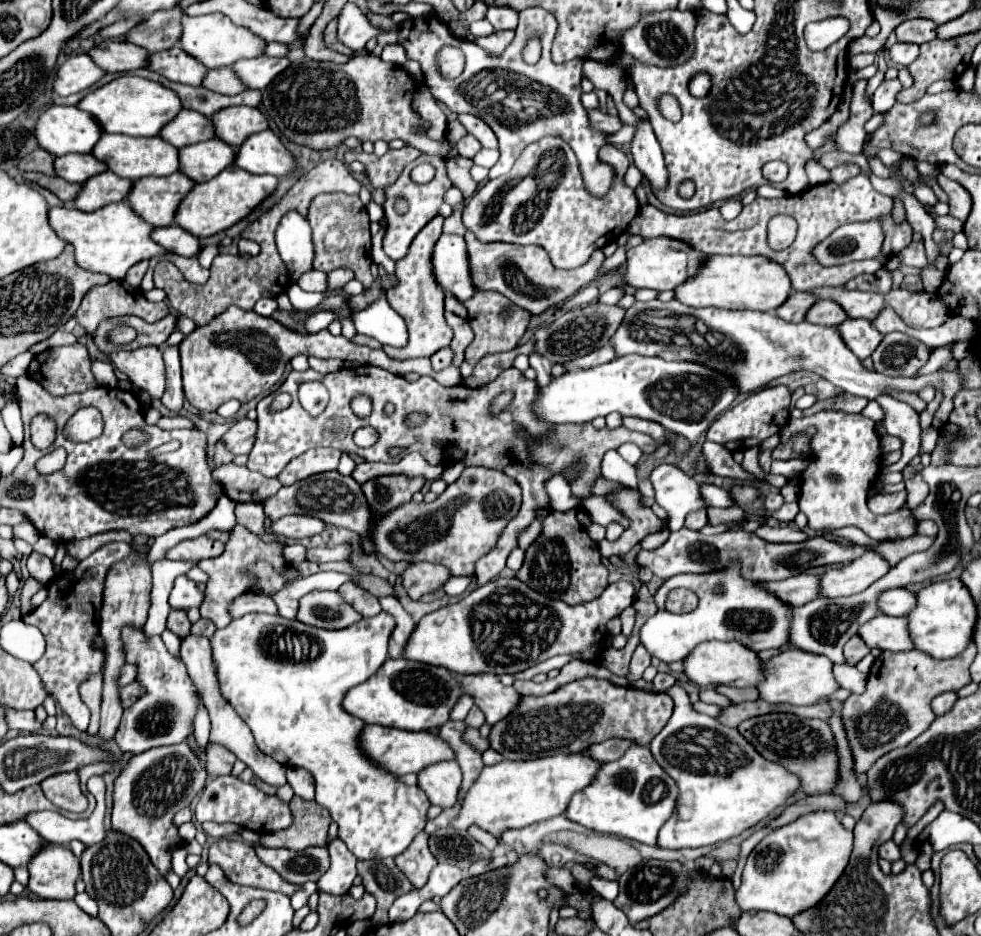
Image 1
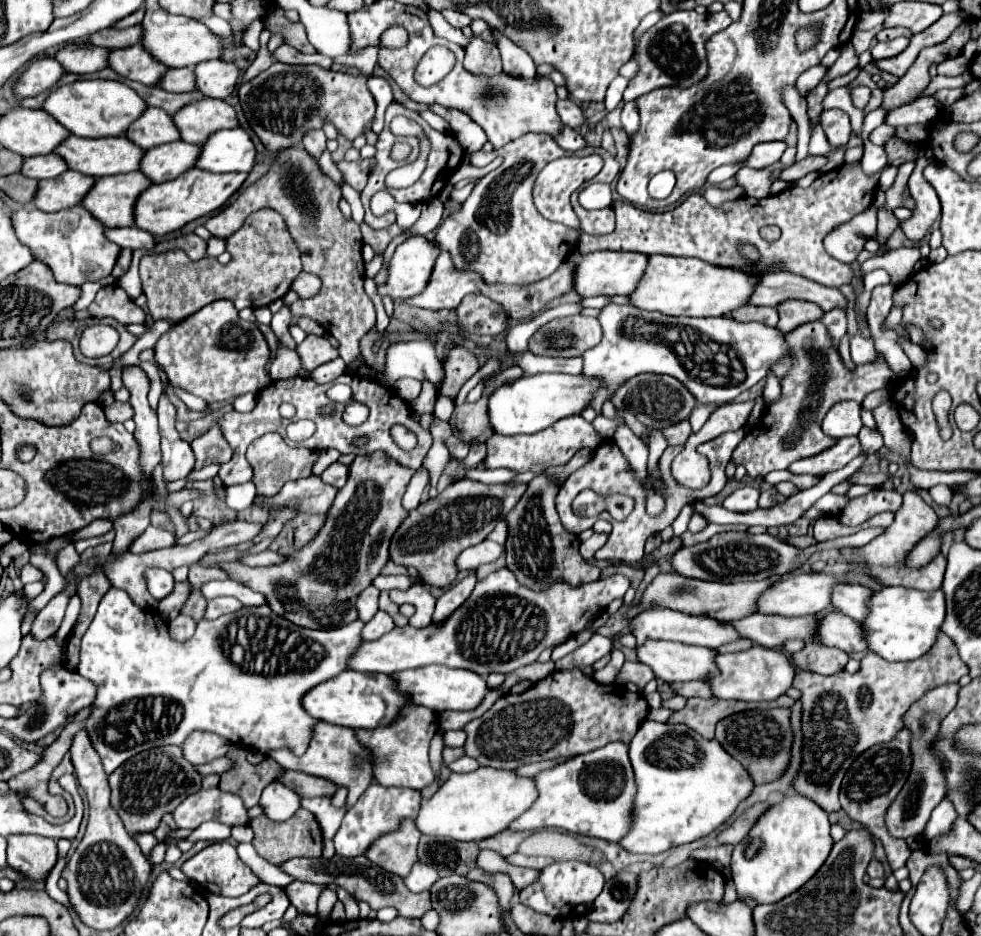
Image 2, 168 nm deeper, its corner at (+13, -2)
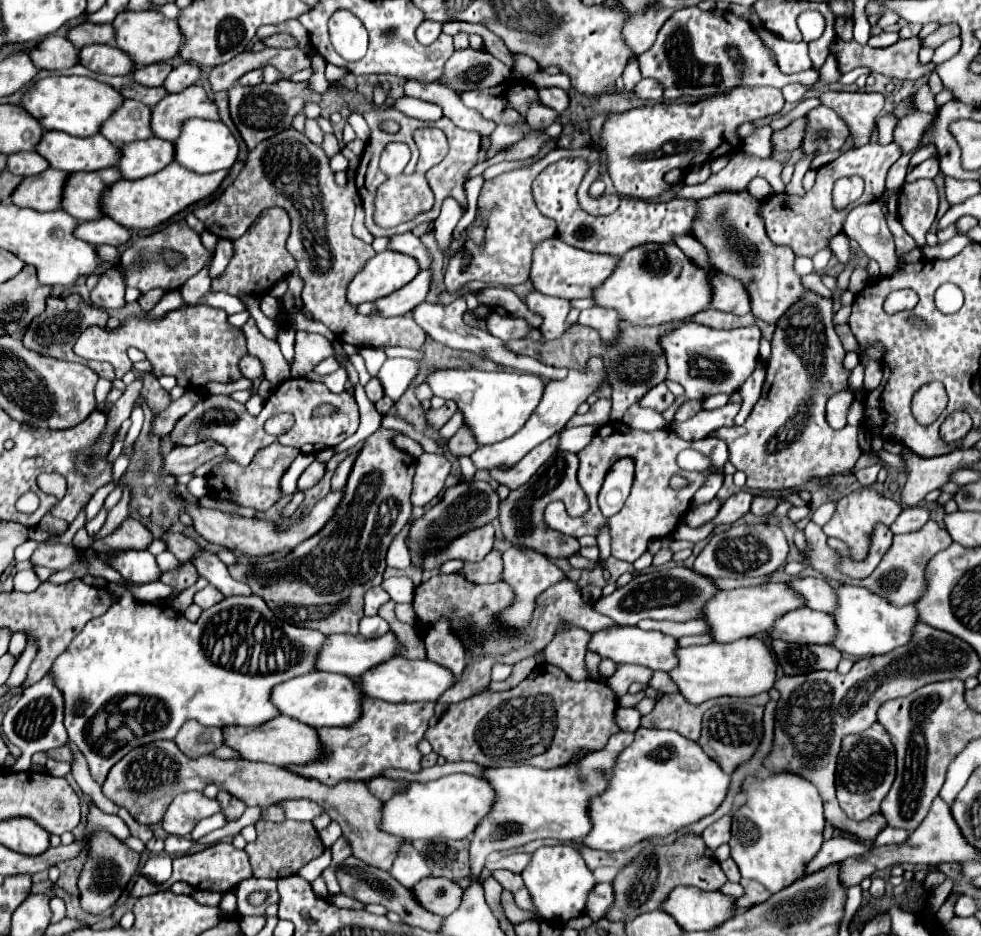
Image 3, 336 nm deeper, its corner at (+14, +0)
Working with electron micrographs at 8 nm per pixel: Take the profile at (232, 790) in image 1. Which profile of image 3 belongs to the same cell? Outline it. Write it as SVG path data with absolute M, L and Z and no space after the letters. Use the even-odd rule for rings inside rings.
M200 791L180 793L168 807L162 819L162 827L168 835L188 837L200 819L210 817L218 811L220 803L216 799L204 797Z

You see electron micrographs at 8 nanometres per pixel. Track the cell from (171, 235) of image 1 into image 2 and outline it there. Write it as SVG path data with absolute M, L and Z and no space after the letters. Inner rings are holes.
M119 227L119 229L107 229L105 233L113 243L117 243L119 247L127 247L127 249L147 249L153 251L157 241L151 233L145 233L143 229L137 227Z

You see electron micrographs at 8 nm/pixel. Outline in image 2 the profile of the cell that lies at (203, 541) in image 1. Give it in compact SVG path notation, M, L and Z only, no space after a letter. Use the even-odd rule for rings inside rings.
M149 525L145 529L143 535L139 535L133 545L131 545L131 553L149 553L149 551L157 551L157 549L163 549L163 547L173 547L177 541L177 535L175 533L169 533L165 529L159 529L159 527L153 527Z

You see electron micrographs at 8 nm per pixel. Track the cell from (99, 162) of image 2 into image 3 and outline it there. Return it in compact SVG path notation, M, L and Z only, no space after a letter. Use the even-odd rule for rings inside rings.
M46 131L36 145L50 167L76 173L76 171L98 171L114 167L120 159L120 151L104 135L96 133L90 137L72 137L62 131Z

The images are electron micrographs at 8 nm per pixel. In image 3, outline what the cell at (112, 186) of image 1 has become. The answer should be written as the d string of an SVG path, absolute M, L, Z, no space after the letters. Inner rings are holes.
M48 167L40 175L24 177L22 183L12 193L12 203L18 207L28 207L34 211L56 211L62 201L64 183L68 173Z

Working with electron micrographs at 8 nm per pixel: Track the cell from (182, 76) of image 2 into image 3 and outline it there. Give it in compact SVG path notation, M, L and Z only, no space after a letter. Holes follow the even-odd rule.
M152 63L144 67L134 67L130 75L136 83L142 83L146 87L160 87L170 71L172 71L172 65L168 63Z

